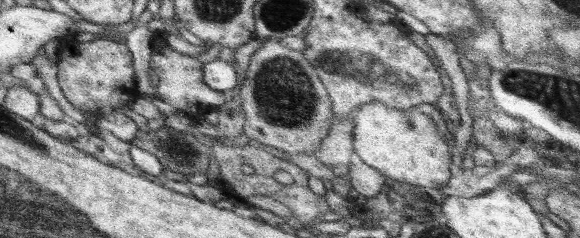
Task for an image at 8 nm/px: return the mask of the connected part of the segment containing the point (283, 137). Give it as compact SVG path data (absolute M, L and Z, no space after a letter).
M268 40L250 58L246 80L241 86L241 108L245 115L243 133L258 144L300 155L314 153L331 128L331 101L316 70L301 51Z

